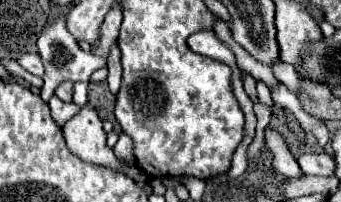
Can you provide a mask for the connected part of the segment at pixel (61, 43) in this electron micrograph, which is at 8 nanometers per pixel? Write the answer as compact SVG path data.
M59 17L51 25L47 25L47 29L43 29L43 33L41 33L39 41L37 41L37 47L39 47L39 55L43 57L43 63L47 65L47 75L43 77L45 85L41 89L41 98L46 103L48 103L51 93L53 93L53 73L57 73L55 81L73 81L73 83L75 81L89 81L93 71L97 71L97 69L107 65L103 57L81 51L79 43L71 37L71 33L65 27L65 17Z

